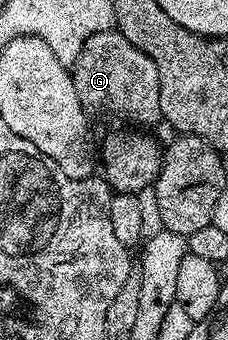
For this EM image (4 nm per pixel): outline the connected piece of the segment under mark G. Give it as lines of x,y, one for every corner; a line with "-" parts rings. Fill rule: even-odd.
112,28
105,32
97,32
85,40
81,52
77,56
75,65
71,70
71,79
77,88
77,100
81,102
84,110
92,119
116,118
116,123
126,124
131,128
151,128
147,126
160,125
163,113
161,112
161,88
157,76
157,64
141,52
141,48
133,48
125,36

